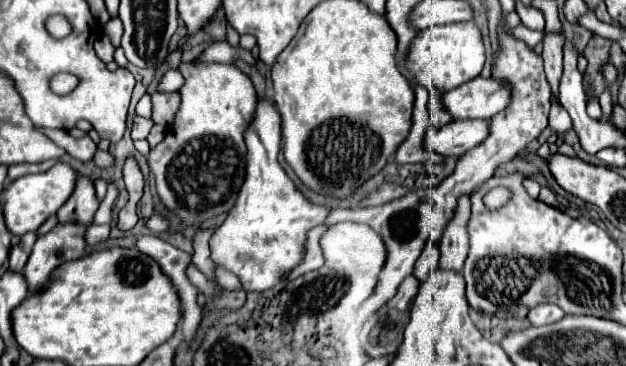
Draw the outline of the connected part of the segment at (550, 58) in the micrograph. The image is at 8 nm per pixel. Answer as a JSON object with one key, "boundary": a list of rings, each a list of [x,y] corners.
{"boundary":[[[547,33],[543,37],[543,59],[545,59],[545,75],[547,81],[551,85],[551,93],[555,95],[557,103],[559,103],[559,83],[561,83],[561,75],[563,75],[563,47],[565,37],[563,35],[555,35],[555,33]]]}

